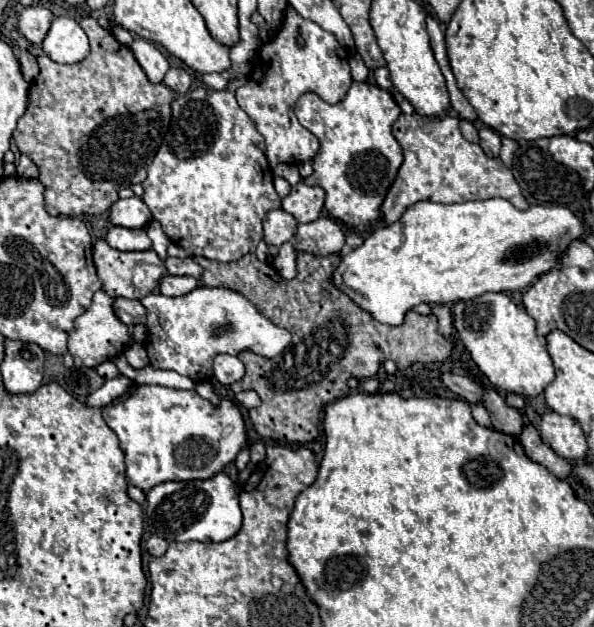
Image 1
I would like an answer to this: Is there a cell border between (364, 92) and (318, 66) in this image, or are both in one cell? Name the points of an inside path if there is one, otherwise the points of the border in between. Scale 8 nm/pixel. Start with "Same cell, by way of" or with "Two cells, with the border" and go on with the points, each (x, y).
Two cells, with the border (297, 117), (295, 116), (295, 104), (303, 94), (315, 93), (325, 102), (337, 104), (337, 102), (341, 102), (345, 98), (354, 81)

